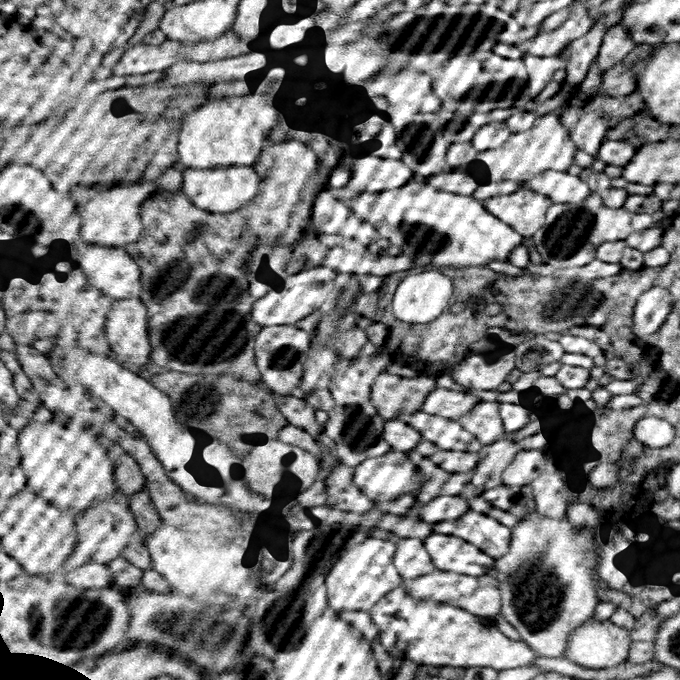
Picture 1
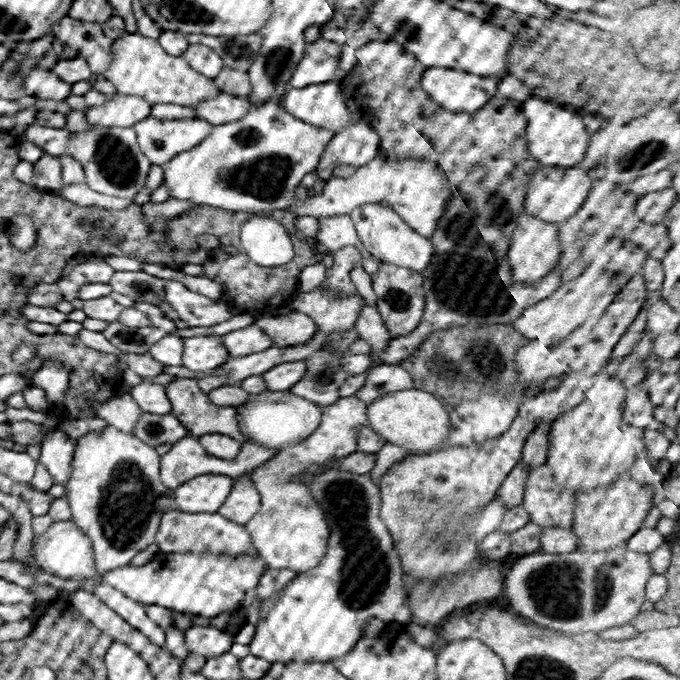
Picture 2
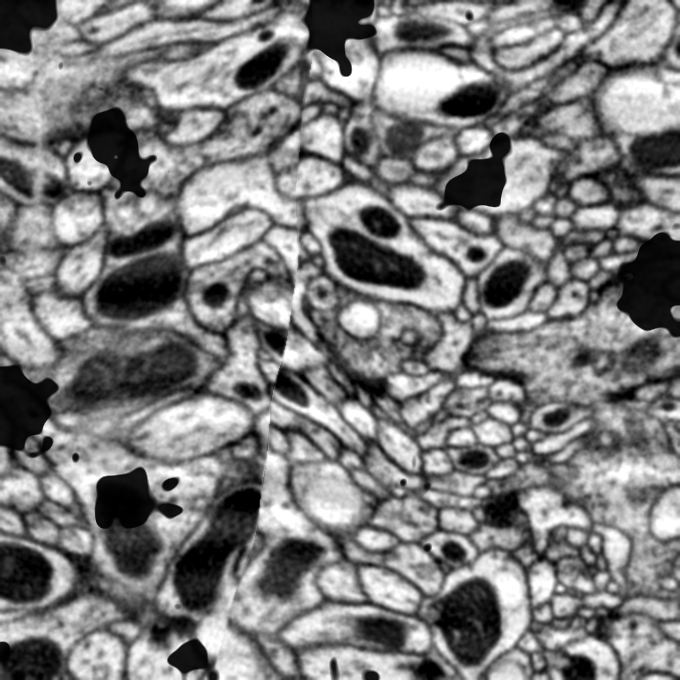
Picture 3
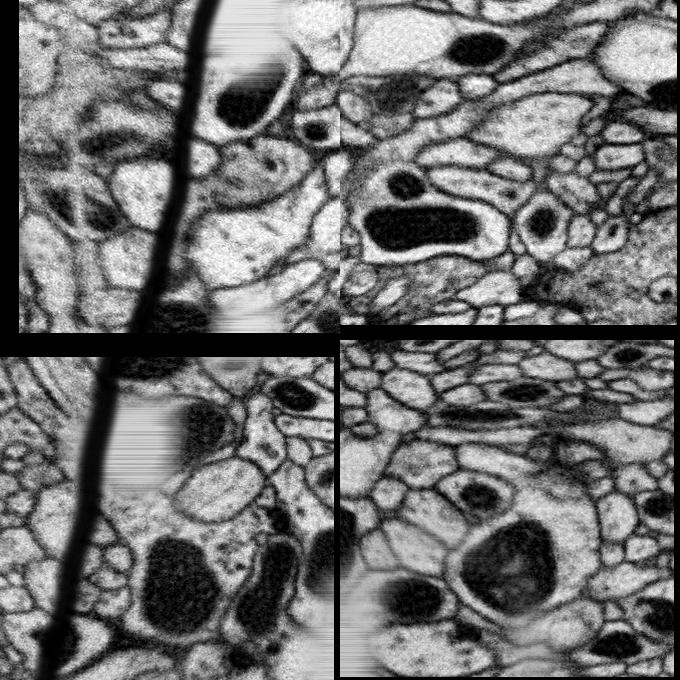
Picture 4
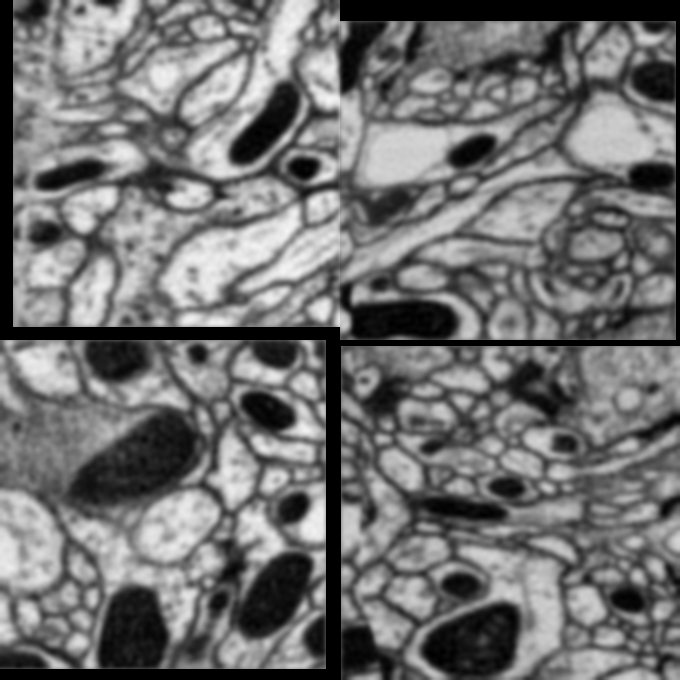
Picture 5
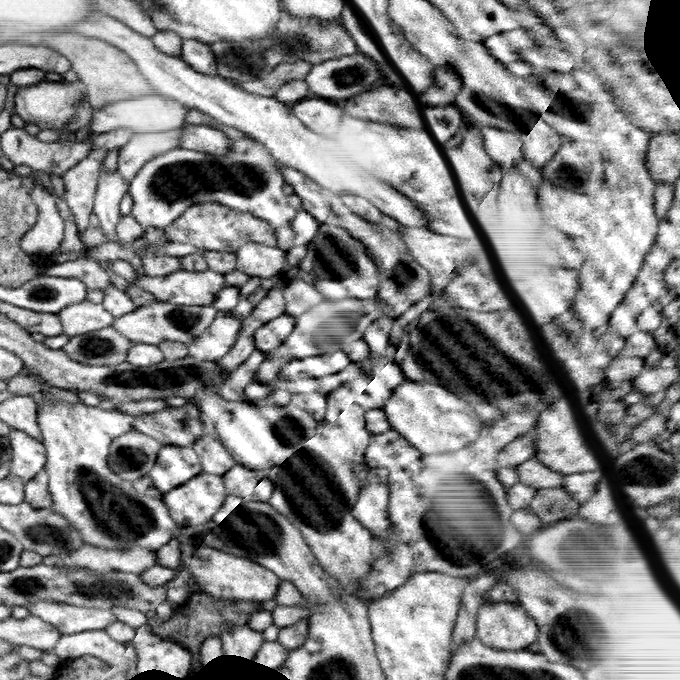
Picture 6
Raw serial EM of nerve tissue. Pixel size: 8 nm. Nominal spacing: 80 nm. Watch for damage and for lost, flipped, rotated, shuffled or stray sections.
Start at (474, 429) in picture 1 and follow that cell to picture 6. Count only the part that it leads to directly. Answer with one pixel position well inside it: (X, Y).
(220, 337)

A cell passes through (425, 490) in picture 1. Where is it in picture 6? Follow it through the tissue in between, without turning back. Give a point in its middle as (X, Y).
(170, 428)

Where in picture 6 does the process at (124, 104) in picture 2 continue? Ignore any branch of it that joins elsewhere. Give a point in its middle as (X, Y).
(53, 159)

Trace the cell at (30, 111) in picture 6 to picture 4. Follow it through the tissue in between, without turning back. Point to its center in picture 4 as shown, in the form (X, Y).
(615, 157)

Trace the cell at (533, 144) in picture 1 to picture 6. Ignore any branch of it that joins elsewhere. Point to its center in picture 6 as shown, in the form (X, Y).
(108, 76)

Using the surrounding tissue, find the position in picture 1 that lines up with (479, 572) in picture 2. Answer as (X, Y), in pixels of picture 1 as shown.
(167, 611)

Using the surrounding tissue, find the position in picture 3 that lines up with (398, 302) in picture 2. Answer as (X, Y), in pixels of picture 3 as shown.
(215, 298)

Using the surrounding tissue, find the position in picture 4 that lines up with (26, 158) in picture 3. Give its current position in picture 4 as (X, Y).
(61, 178)

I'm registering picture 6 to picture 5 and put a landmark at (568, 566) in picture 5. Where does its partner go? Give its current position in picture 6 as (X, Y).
(43, 424)

